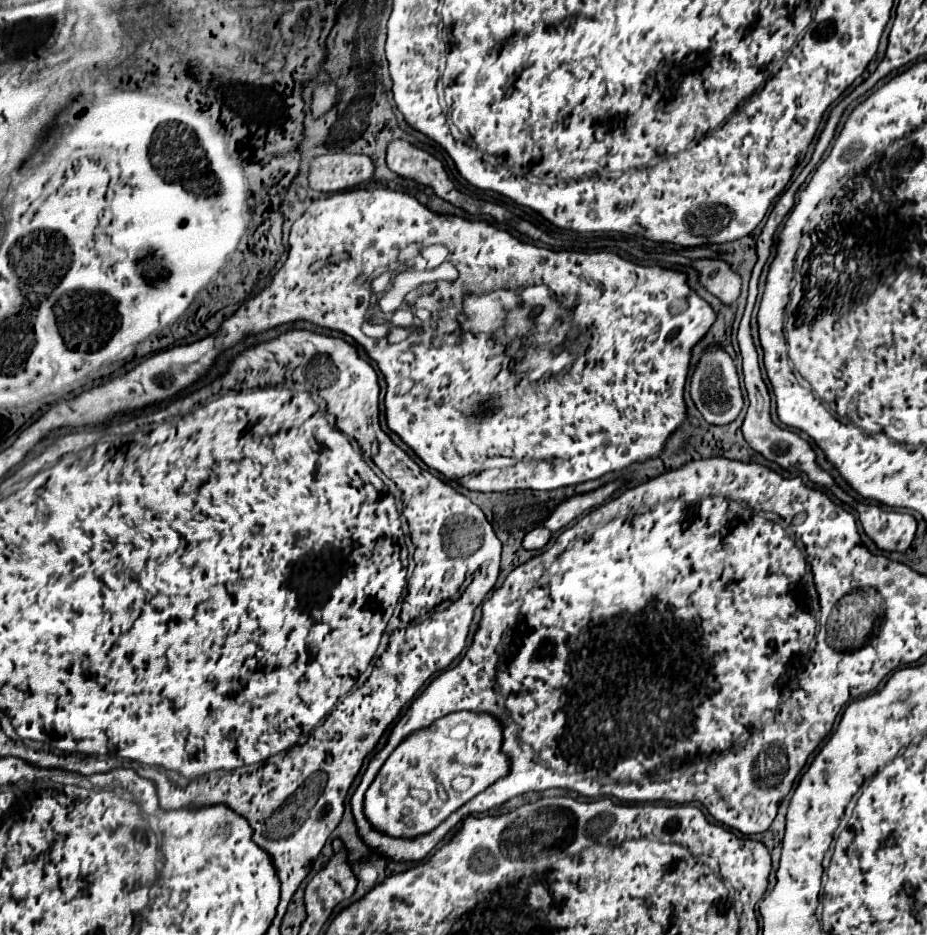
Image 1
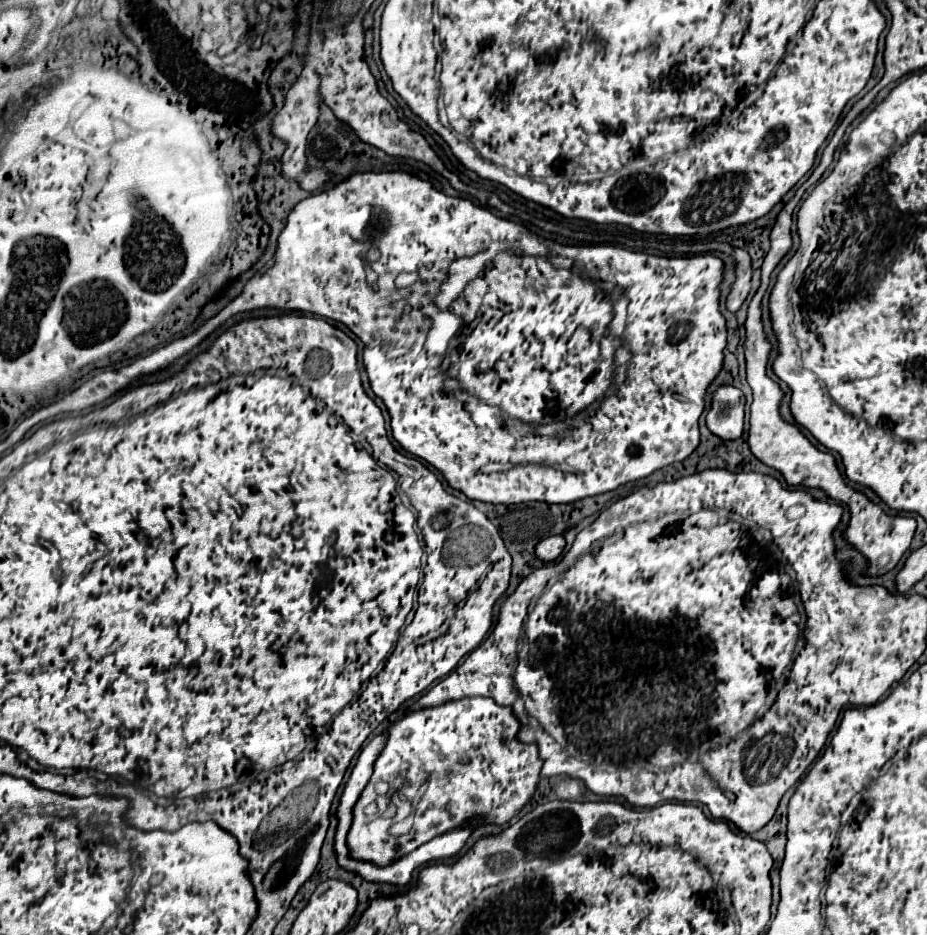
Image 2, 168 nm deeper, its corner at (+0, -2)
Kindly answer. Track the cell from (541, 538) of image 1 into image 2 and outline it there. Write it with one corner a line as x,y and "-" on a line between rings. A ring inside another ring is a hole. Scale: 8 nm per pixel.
551,536
537,546
537,556
543,562
555,562
563,554
563,550
565,550
565,538
563,536

